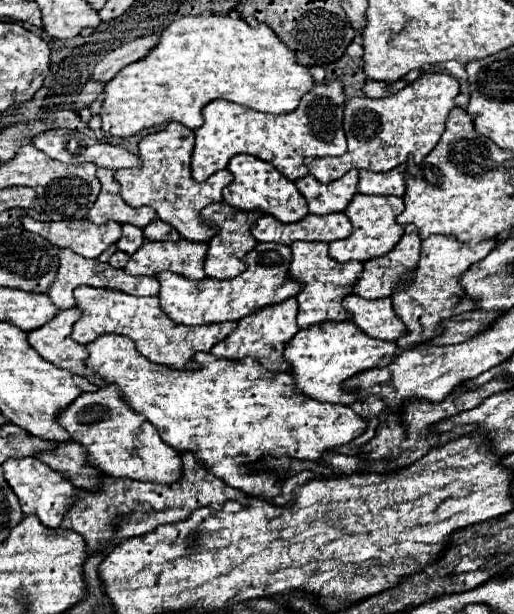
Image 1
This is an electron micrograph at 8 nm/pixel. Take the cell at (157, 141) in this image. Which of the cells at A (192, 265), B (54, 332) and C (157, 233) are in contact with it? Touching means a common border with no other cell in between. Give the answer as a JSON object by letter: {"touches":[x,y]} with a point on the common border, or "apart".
{"A":{"touches":[194,240]},"B":"apart","C":{"touches":[171,225]}}

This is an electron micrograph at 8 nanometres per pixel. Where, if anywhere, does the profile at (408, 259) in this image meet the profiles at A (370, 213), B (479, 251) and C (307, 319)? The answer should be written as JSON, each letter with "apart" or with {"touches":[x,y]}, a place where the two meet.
{"A":{"touches":[387,252]},"B":{"touches":[414,271]},"C":{"touches":[358,278]}}

